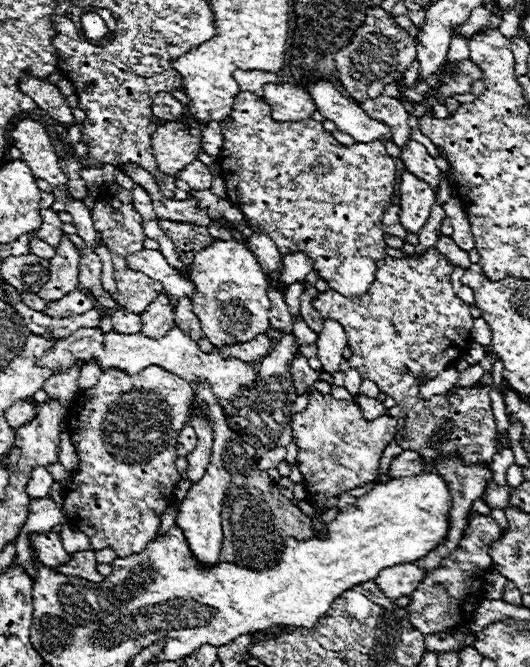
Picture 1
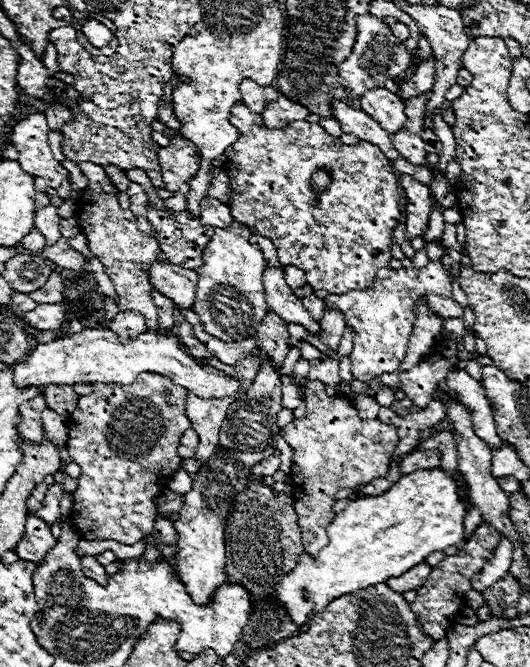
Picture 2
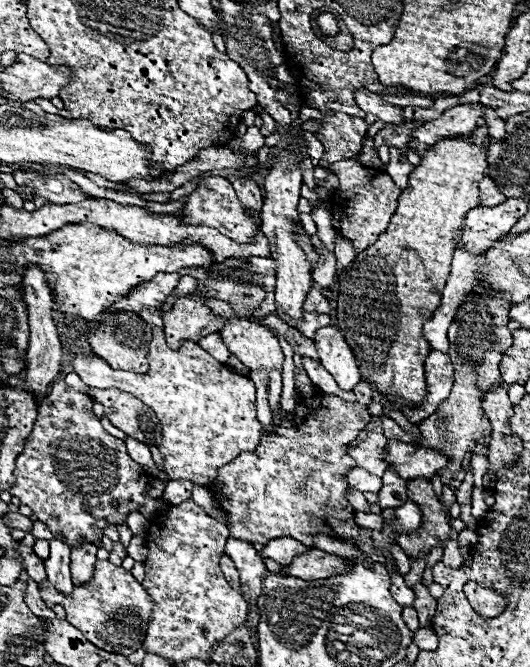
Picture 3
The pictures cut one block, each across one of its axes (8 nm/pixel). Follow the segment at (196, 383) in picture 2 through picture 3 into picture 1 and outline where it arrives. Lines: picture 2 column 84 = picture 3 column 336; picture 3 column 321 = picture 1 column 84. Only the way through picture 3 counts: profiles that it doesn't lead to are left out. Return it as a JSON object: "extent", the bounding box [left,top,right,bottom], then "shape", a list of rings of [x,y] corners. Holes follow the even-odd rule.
{"extent":[40,328,256,400],"shape":[[[80,328],[72,336],[58,340],[58,344],[50,352],[46,352],[40,366],[60,372],[60,370],[66,370],[76,358],[84,362],[88,362],[90,358],[98,358],[98,362],[104,368],[118,366],[126,370],[128,374],[136,374],[150,364],[158,364],[162,368],[168,368],[168,372],[174,372],[180,378],[188,380],[190,384],[198,380],[208,380],[212,386],[212,392],[220,400],[232,400],[232,394],[236,394],[242,386],[252,384],[256,378],[256,368],[250,362],[244,362],[238,358],[222,358],[216,348],[206,354],[180,328],[172,328],[164,338],[148,338],[140,332],[138,334],[118,334],[118,332],[102,334],[100,328]]]}

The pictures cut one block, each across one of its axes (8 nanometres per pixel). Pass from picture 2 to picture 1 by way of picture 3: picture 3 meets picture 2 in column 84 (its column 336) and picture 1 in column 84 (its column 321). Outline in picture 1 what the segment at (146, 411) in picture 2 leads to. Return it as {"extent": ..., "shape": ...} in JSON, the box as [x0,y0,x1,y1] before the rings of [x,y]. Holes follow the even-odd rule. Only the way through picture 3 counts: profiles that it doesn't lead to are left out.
{"extent":[64,366,192,556],"shape":[[[162,366],[144,368],[134,376],[128,376],[124,370],[108,368],[98,378],[98,384],[84,390],[74,402],[74,408],[70,408],[68,426],[70,434],[74,430],[72,440],[80,464],[66,486],[64,512],[68,520],[90,538],[92,550],[112,548],[118,556],[130,556],[144,550],[158,536],[168,498],[182,480],[174,464],[178,458],[176,438],[190,420],[190,398],[192,386]]]}

